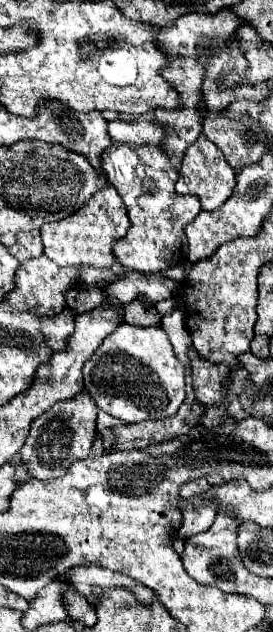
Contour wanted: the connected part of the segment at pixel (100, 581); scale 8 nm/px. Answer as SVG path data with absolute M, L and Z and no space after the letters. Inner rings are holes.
M90 565L90 567L74 567L74 569L70 569L68 579L74 583L74 587L90 603L94 603L96 593L106 589L106 587L128 587L130 591L134 591L138 595L138 599L142 603L148 605L152 601L152 591L146 585L142 585L142 583L138 583L138 581L126 577L126 575L102 569L102 567L94 567L94 565Z

